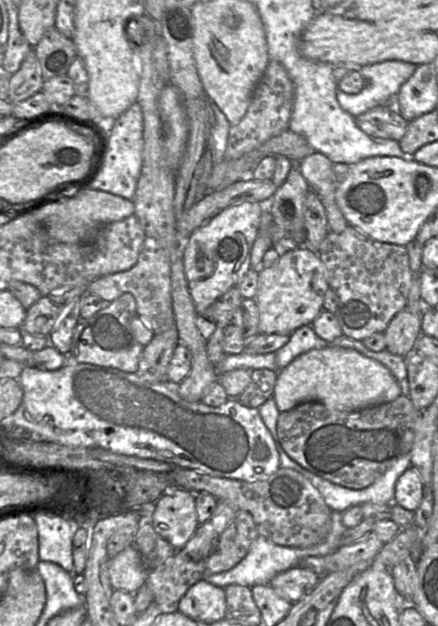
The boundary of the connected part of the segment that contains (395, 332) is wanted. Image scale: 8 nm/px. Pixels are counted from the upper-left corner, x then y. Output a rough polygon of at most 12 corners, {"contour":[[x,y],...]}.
{"contour":[[399,312],[385,350],[405,357],[422,335],[421,313]]}

